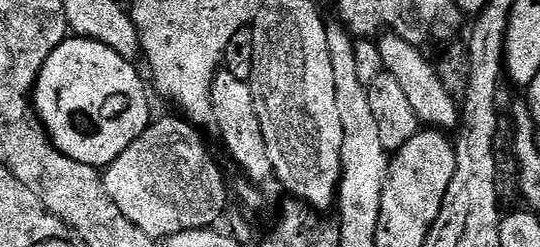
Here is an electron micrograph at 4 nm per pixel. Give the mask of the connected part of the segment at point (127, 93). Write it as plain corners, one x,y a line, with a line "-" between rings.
82,38
63,41
45,62
33,103
52,144
77,162
103,170
152,123
147,88
136,65
109,46

